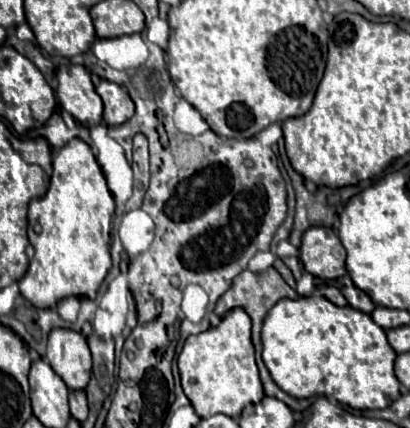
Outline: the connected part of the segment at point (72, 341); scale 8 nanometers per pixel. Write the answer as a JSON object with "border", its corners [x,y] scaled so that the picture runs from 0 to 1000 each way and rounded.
{"border":[[[139,769],[120,783],[115,843],[168,909],[202,914],[222,881],[222,829],[212,792],[173,769]]]}

